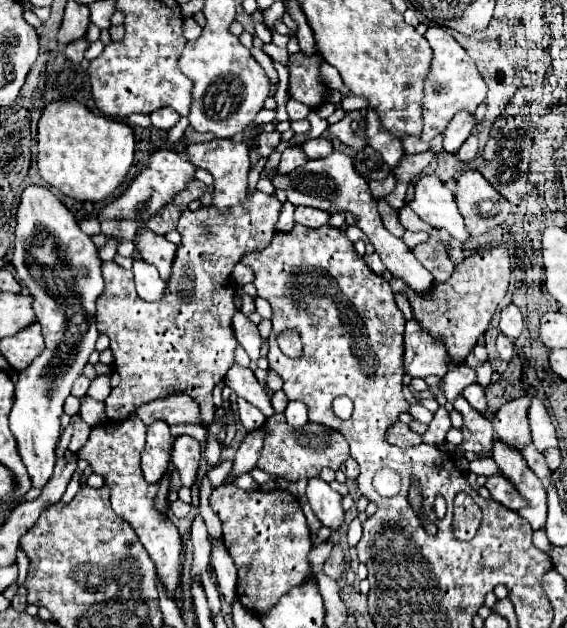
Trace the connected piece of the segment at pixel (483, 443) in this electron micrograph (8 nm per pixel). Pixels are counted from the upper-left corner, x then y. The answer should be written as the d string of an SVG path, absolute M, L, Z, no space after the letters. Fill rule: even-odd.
M457 396L455 400L455 410L459 410L463 414L463 442L457 446L461 454L465 452L475 452L475 454L483 454L483 452L491 452L491 444L493 444L493 426L491 422L477 410L473 410L473 406L469 406L469 402L465 402L463 396Z

